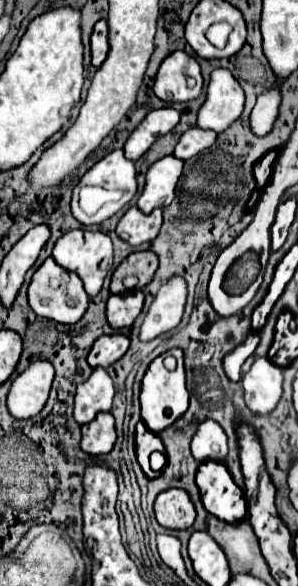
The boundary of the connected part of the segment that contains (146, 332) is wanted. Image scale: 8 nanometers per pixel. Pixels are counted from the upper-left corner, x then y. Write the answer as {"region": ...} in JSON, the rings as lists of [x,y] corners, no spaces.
{"region":[[[182,277],[168,279],[156,293],[144,323],[140,327],[140,341],[152,341],[162,333],[172,331],[184,313],[186,303],[186,281]]]}

